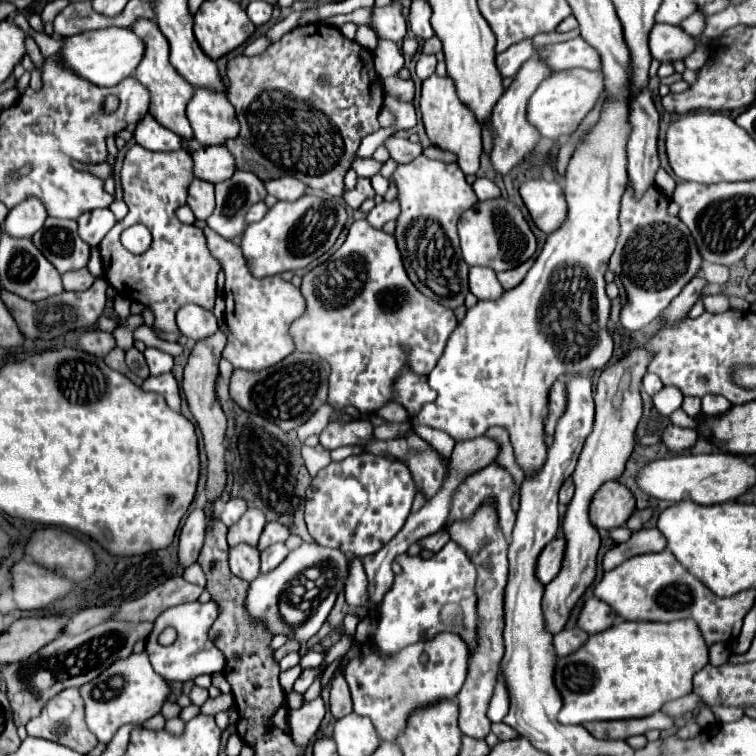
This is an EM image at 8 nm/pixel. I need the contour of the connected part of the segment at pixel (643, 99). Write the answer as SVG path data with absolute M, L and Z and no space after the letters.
M649 90L641 92L629 102L629 124L633 126L633 130L627 142L627 172L629 180L633 182L635 194L641 196L649 186L653 186L651 182L655 180L655 172L659 168L659 114Z

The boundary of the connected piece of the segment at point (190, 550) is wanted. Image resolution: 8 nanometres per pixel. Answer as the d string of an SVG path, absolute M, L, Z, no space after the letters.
M195 508L183 528L181 528L181 536L179 536L179 566L181 568L189 568L191 564L197 562L199 552L203 548L203 536L205 536L205 514L201 508Z

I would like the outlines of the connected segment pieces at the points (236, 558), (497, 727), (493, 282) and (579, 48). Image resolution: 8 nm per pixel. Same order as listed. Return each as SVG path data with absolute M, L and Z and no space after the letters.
M239 544L229 550L231 572L247 582L259 576L259 550L247 544Z
M493 724L491 726L491 732L499 738L499 740L511 740L511 738L519 738L519 732L515 732L511 726L507 724Z
M475 266L469 270L469 288L479 300L485 298L497 300L505 292L497 280L497 274L491 268L483 268L483 266Z
M579 36L561 44L543 46L539 48L539 54L553 70L569 70L569 68L599 70L599 54Z

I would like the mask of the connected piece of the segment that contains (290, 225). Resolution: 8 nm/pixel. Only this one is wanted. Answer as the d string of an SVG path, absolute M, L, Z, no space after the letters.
M305 194L295 202L277 202L269 208L263 220L249 224L241 236L241 248L251 274L263 278L283 274L287 270L295 272L299 268L307 268L337 242L345 222L345 204L327 194Z

